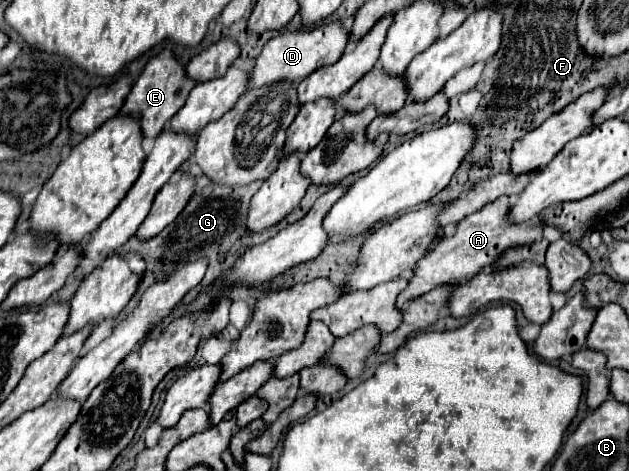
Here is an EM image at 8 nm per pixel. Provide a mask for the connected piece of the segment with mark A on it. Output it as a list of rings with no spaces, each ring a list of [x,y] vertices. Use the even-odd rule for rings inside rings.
[[[499,197],[497,201],[481,207],[479,211],[467,215],[455,229],[453,235],[445,235],[439,239],[439,243],[415,265],[413,277],[409,279],[409,287],[405,287],[399,297],[397,297],[397,309],[401,309],[407,301],[425,295],[427,291],[439,287],[439,285],[449,285],[449,283],[463,283],[471,279],[475,273],[479,273],[483,267],[495,263],[495,259],[509,247],[515,245],[525,245],[531,241],[541,239],[543,225],[525,225],[525,223],[511,223],[507,219],[509,213],[509,199]]]

